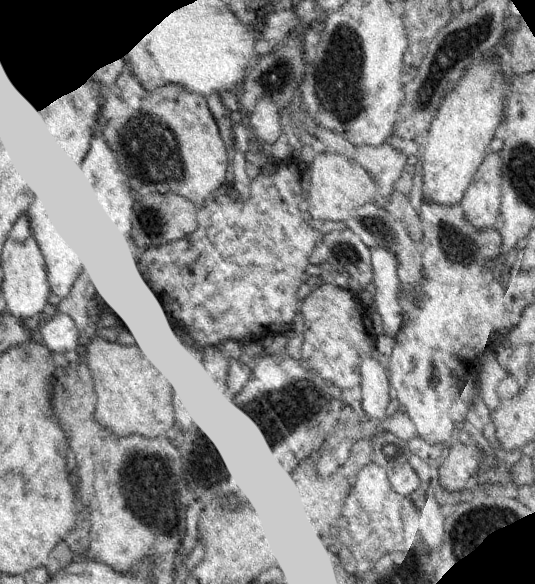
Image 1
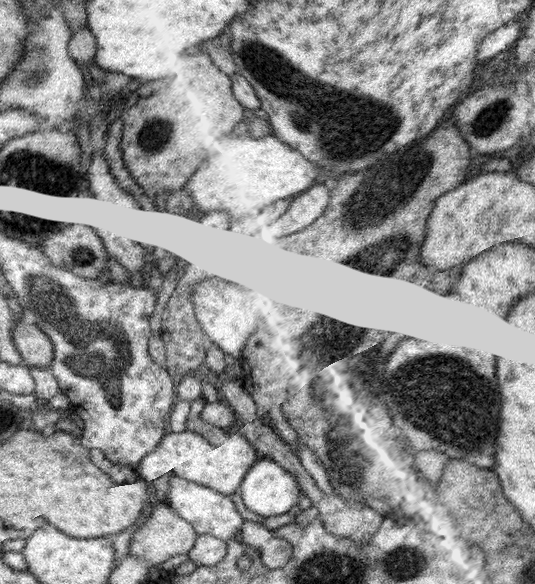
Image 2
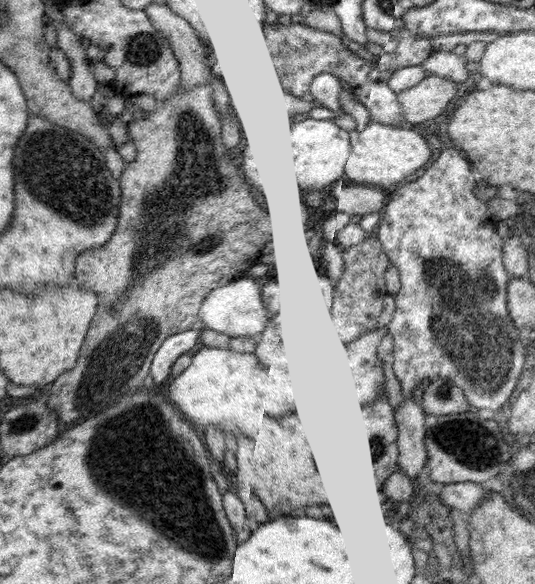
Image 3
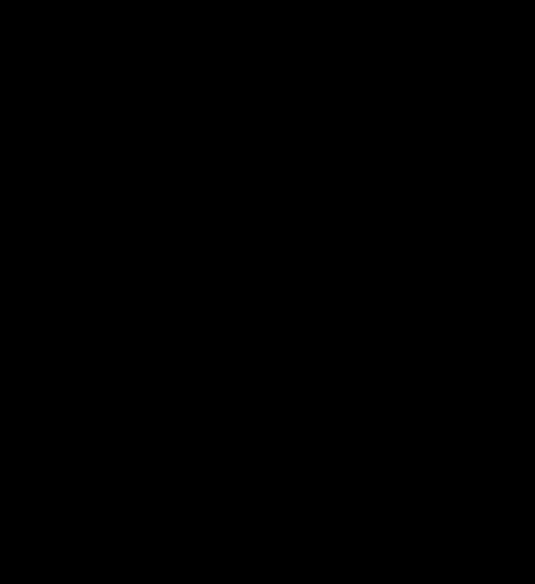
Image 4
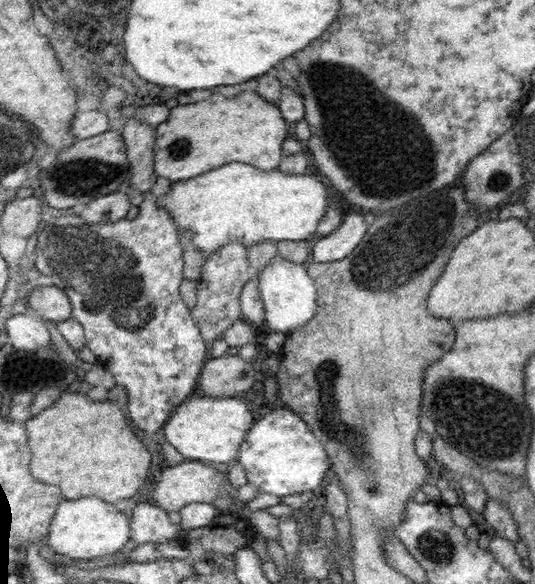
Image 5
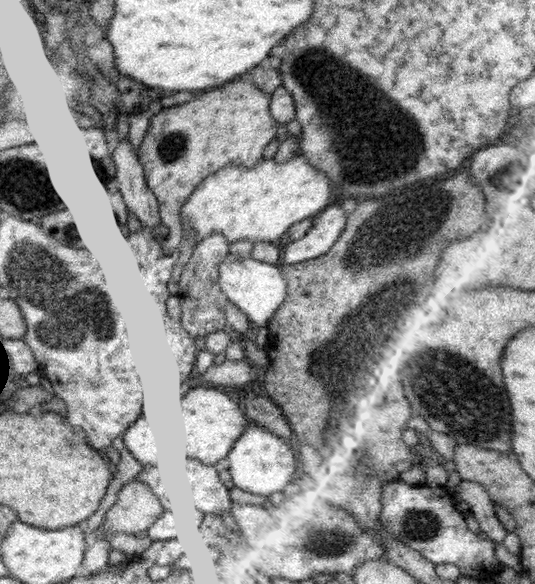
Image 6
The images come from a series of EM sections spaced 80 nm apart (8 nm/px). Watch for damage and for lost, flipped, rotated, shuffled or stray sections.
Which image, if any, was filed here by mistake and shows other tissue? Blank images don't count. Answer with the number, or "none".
1

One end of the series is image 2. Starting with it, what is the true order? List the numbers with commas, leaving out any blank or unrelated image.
2, 6, 3, 5

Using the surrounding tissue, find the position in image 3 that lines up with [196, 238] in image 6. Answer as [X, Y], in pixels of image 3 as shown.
[357, 356]

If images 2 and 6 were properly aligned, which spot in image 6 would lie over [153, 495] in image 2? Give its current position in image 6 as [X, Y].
[115, 478]

